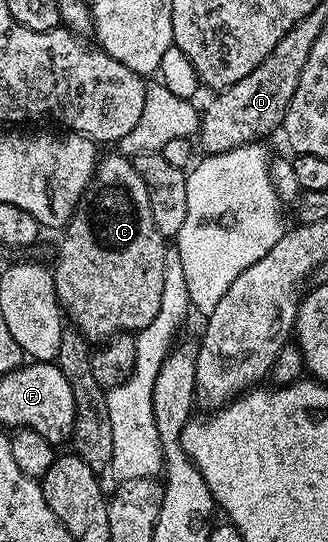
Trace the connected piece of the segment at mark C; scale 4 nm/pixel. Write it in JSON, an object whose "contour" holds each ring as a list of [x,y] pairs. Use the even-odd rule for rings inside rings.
{"contour":[[[115,153],[105,158],[103,155],[97,161],[91,184],[76,205],[72,219],[63,227],[60,263],[54,266],[52,275],[63,313],[92,344],[103,343],[115,334],[146,328],[146,324],[158,316],[158,308],[162,308],[166,240],[158,232],[158,224],[154,224],[154,216],[150,212],[150,192],[146,192],[146,184],[142,184],[142,176],[138,176],[135,161],[123,153]]]}

